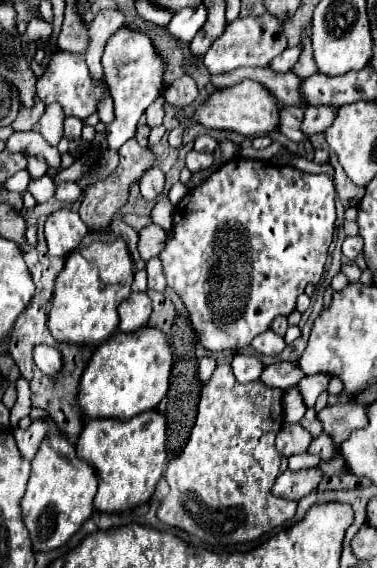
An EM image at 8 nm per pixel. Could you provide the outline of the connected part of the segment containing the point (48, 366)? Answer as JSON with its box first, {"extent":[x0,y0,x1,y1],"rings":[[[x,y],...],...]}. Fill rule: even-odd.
{"extent":[33,344,63,380],"rings":[[[39,344],[33,348],[33,362],[49,380],[55,380],[63,368],[61,352],[57,348],[45,346],[45,344]]]}

